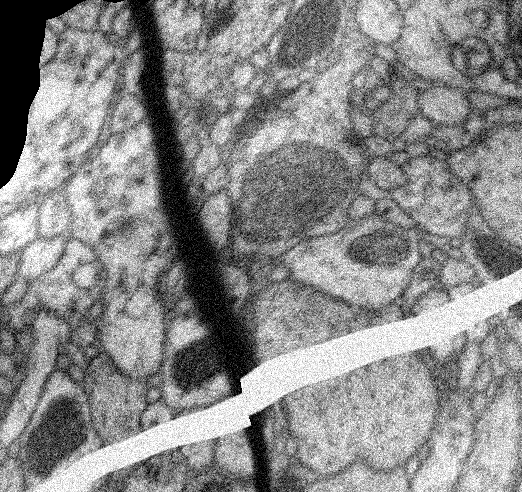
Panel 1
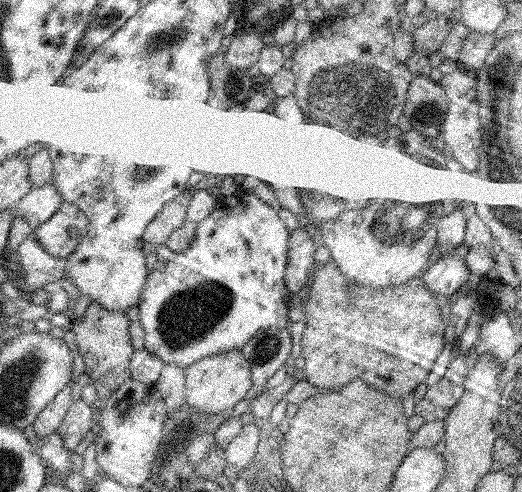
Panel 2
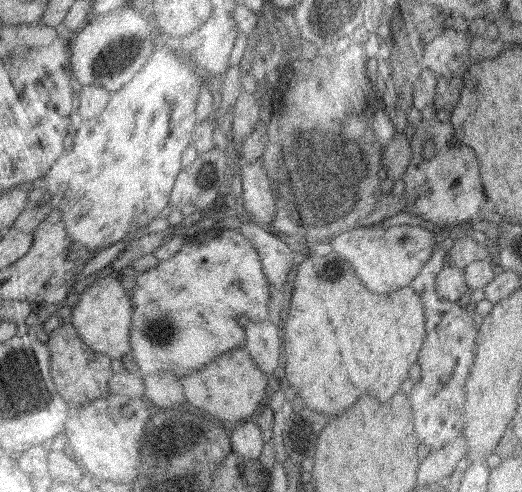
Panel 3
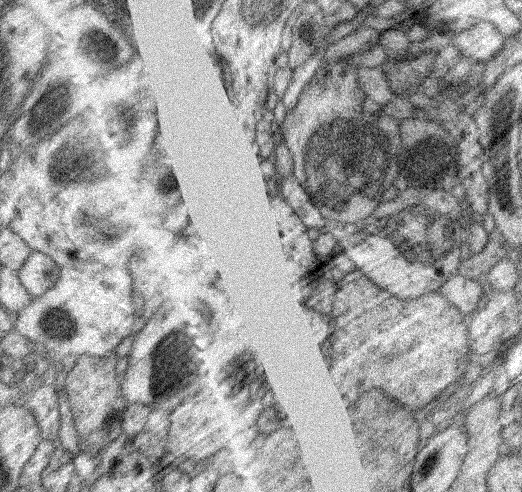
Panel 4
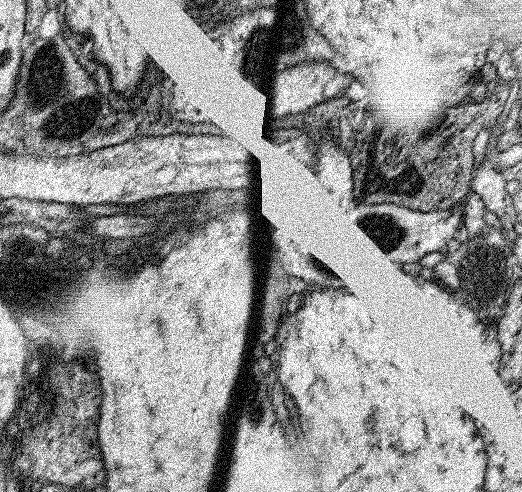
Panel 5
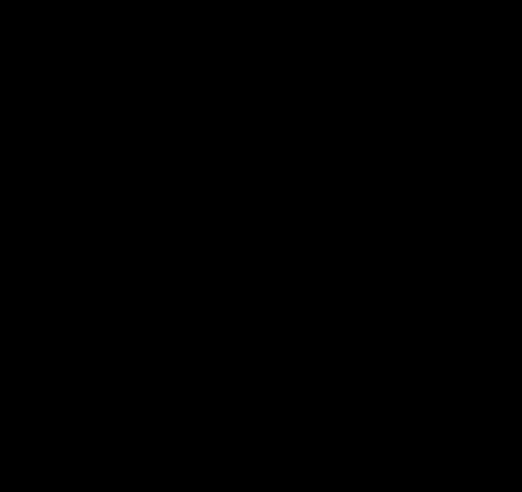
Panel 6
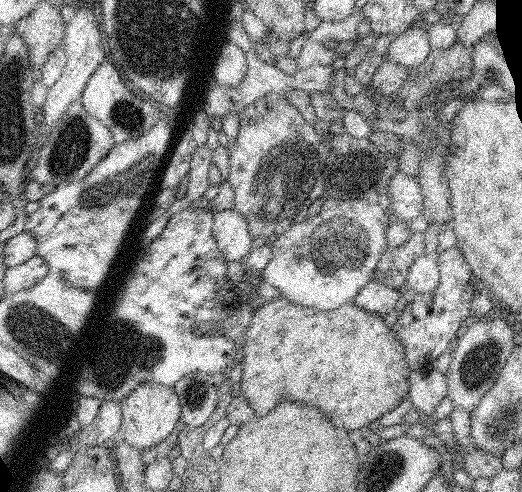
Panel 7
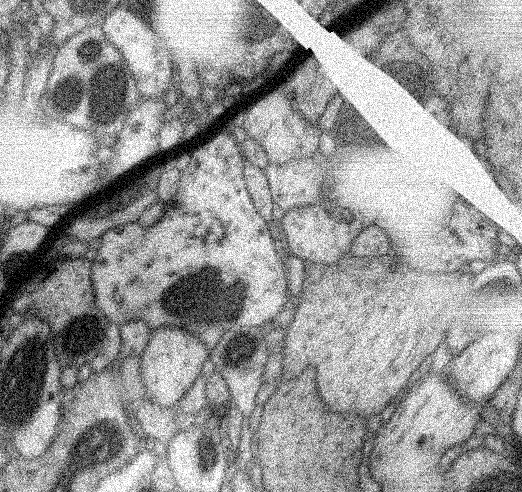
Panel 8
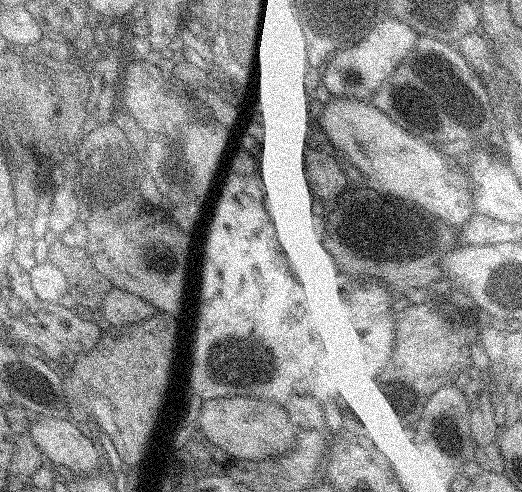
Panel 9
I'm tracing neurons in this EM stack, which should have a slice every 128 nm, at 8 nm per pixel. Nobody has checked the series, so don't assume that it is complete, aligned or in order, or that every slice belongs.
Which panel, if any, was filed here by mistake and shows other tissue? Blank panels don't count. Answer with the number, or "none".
5

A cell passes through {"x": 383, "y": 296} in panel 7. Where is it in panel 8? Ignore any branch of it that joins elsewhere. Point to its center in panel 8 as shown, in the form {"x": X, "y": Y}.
{"x": 373, "y": 243}

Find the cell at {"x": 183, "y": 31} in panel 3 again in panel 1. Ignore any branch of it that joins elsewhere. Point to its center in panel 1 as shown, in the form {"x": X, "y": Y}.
{"x": 255, "y": 16}

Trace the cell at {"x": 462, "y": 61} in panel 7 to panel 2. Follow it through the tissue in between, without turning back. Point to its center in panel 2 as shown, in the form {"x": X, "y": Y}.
{"x": 520, "y": 17}

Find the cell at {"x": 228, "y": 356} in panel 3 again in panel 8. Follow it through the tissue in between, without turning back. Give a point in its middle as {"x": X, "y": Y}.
{"x": 174, "y": 356}

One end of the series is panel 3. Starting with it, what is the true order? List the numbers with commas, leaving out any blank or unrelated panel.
3, 1, 2, 4, 7, 9, 8

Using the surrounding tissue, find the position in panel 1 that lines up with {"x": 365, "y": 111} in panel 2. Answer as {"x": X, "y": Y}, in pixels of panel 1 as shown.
{"x": 320, "y": 193}

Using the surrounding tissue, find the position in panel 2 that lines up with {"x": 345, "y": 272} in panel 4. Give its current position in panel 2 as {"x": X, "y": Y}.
{"x": 325, "y": 275}

